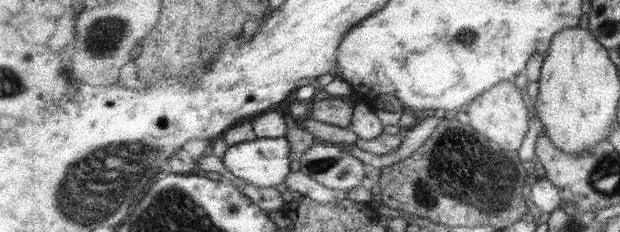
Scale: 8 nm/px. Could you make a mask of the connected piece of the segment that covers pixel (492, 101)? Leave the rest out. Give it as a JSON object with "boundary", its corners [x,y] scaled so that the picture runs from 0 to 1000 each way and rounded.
{"boundary":[[[819,349],[798,371],[798,384],[789,388],[766,431],[763,474],[756,483],[760,526],[753,526],[753,534],[763,534],[776,578],[784,578],[815,647],[835,651],[856,560],[858,509],[853,491],[856,483],[847,440],[844,388],[831,362],[831,349]]]}

